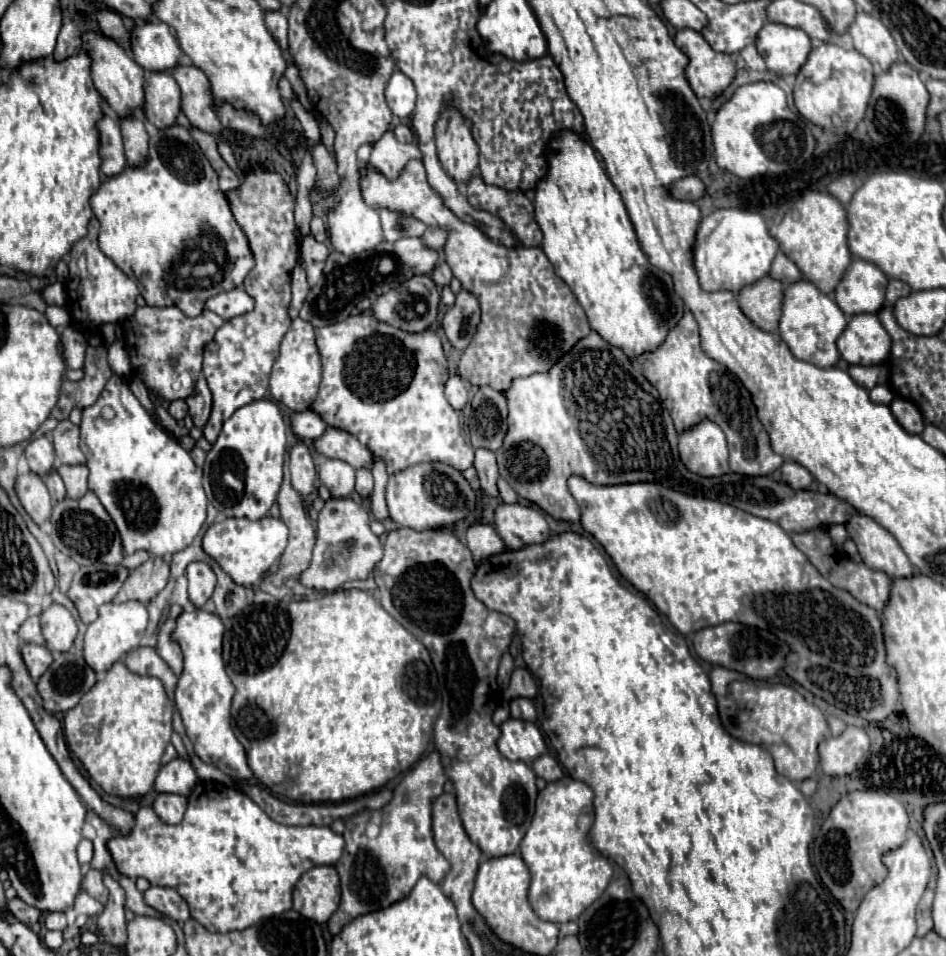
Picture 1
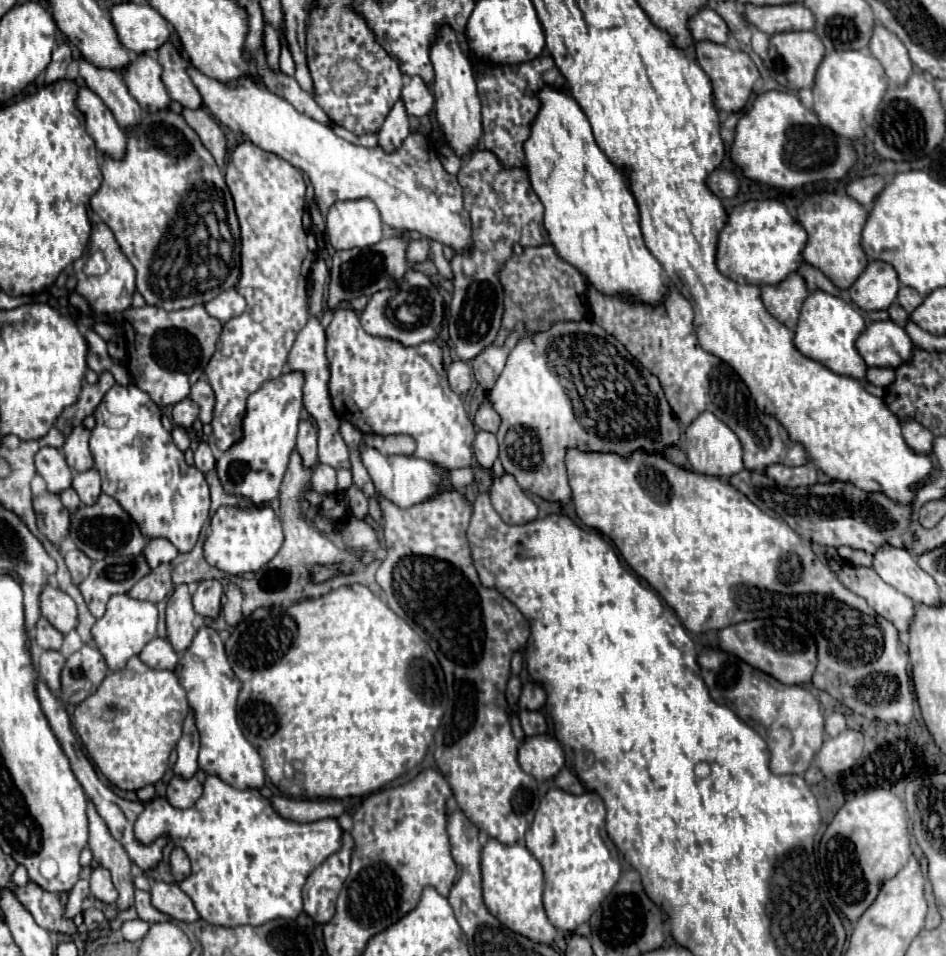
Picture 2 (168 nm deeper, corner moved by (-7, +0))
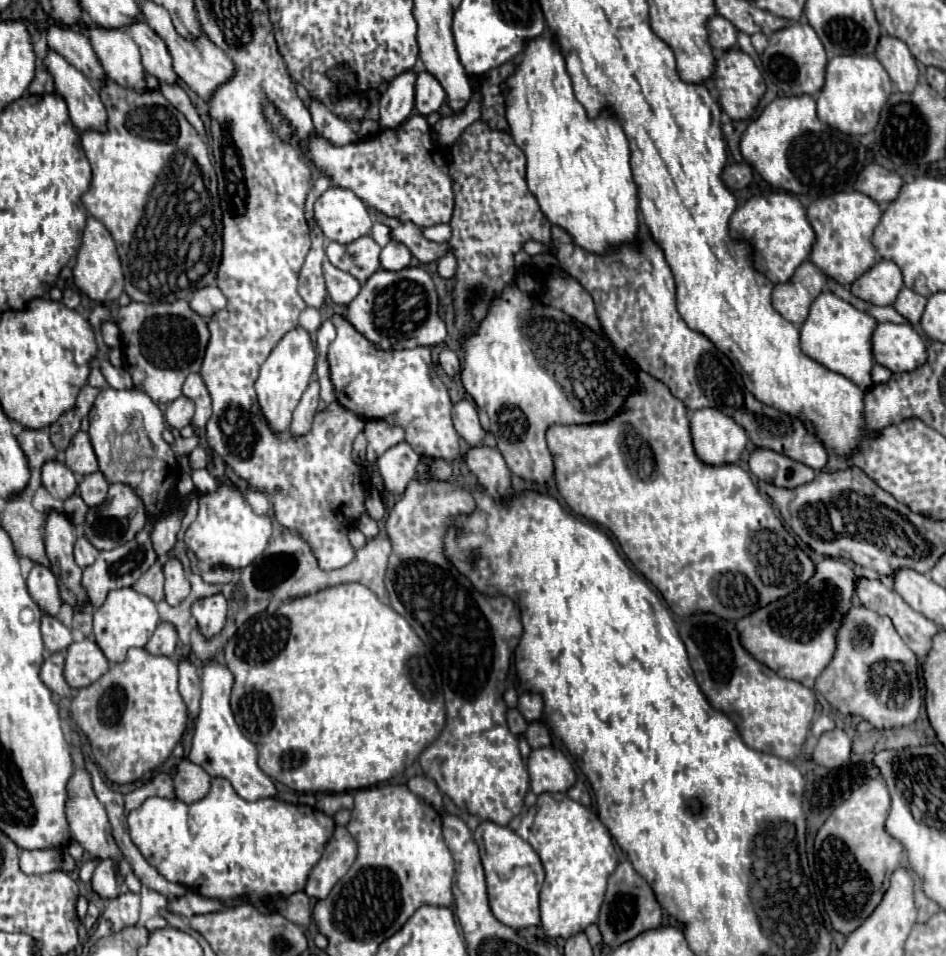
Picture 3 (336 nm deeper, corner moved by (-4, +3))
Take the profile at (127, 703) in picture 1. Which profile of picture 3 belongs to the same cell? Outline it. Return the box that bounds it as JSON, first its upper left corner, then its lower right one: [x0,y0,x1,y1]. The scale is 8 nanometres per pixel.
[71,648,187,784]

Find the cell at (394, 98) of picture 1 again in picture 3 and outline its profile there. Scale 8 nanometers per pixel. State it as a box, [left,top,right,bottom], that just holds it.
[415,72,445,116]

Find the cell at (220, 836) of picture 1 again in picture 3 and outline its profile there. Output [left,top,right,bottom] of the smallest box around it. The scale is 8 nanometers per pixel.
[127,778,333,914]

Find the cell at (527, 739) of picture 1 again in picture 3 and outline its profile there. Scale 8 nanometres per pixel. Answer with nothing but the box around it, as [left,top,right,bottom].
[525,746,575,792]

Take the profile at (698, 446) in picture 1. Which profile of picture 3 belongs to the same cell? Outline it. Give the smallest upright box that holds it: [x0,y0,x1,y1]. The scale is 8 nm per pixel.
[691,408,747,466]

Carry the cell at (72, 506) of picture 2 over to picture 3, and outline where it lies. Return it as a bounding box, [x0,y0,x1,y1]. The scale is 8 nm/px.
[63,494,89,526]

